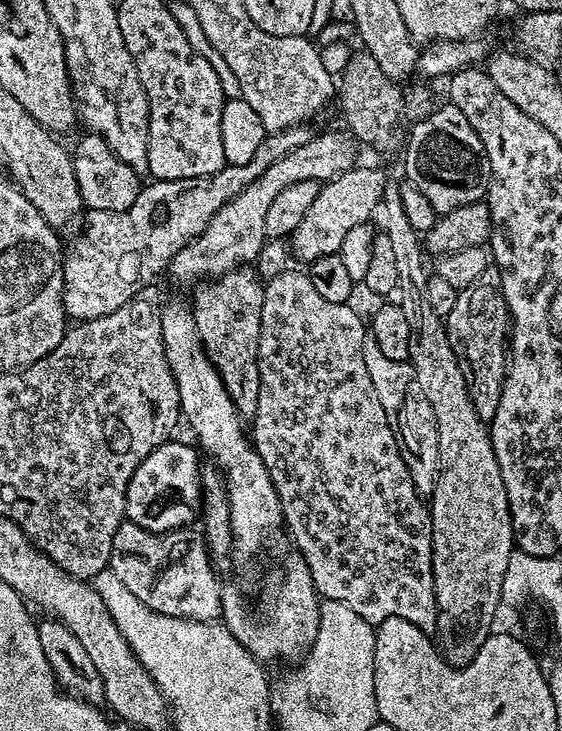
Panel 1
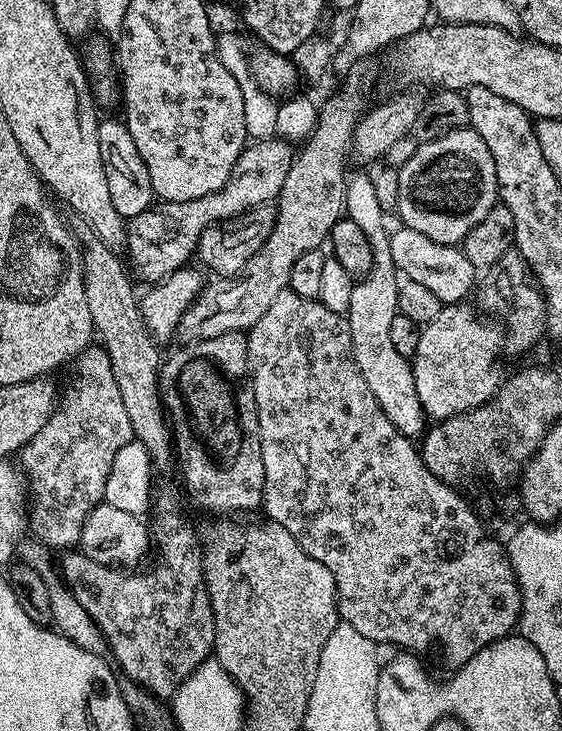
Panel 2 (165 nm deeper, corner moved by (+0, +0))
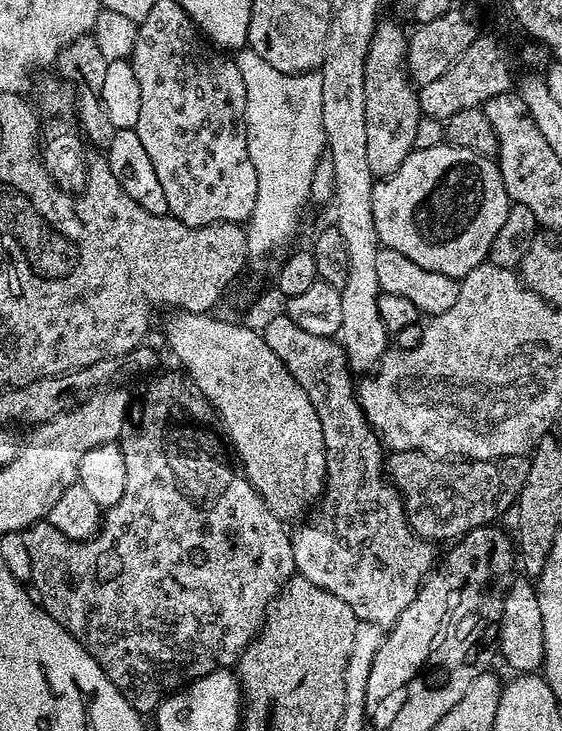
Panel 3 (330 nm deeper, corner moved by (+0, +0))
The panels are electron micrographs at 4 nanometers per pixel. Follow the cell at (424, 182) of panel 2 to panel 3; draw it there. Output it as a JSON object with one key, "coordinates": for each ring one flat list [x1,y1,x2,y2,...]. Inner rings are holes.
{"coordinates":[[447,142,430,146,430,150,416,148,394,175,377,179,372,185,374,230,381,245,398,250,398,254,410,258,410,262,418,262,422,270,446,274,457,282,487,261,490,246,498,230,502,230,502,222,506,222,509,207,497,161]]}

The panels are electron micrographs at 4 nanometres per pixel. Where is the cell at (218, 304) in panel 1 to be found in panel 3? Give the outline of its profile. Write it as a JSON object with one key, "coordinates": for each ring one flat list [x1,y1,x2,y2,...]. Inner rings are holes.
{"coordinates":[[175,371,162,373,145,390,140,405,137,408,135,405,130,419,124,425,118,443,122,450,122,458,126,458,126,490,122,490,122,498,118,498,118,502,103,513,100,531,91,540,68,540,66,534,62,534,53,524,47,522,31,524,23,531,26,550,30,550,30,584,44,611,49,612,71,634,72,639,87,648,88,653,106,674,106,678,114,682,116,689,137,710,155,709,165,696,172,695,177,688,190,683,191,680,197,680,200,676,215,672,218,668,231,665,264,627,272,601,279,596,280,589,296,572,292,538,289,529,284,529,287,528,285,521,278,519,268,509,266,502,243,471,235,467,232,469,224,461,225,445,219,435,216,437,212,432,192,432,191,426,188,425,188,412,192,416,198,415,199,404,203,405,205,398,193,380,189,380,183,371]]}

